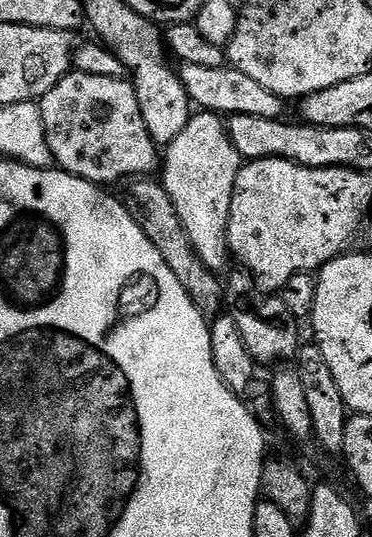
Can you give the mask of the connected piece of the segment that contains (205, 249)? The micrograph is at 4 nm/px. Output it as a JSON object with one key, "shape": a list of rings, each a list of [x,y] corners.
{"shape":[[[193,113],[186,128],[182,128],[182,133],[178,135],[178,140],[166,147],[165,154],[168,155],[162,158],[162,185],[174,208],[178,208],[178,220],[182,220],[186,236],[190,236],[190,244],[194,244],[206,268],[217,272],[227,271],[230,263],[230,200],[234,196],[234,180],[240,171],[242,159],[230,140],[225,119],[218,114]]]}

